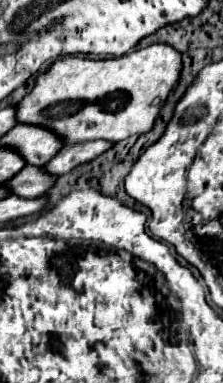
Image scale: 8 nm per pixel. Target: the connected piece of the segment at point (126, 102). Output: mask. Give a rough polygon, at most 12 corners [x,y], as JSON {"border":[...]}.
{"border":[[180,53],[64,57],[16,121],[64,143],[152,129]]}

